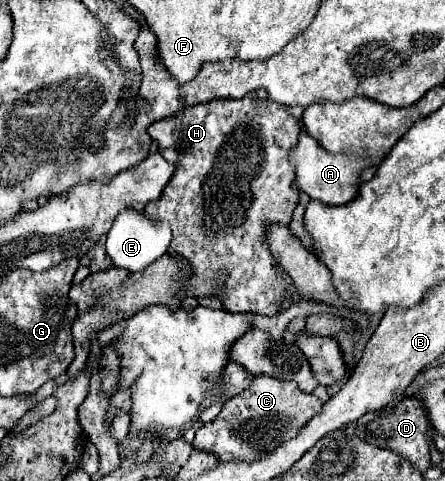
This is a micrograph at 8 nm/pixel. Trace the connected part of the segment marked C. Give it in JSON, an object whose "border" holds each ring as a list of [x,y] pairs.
{"border":[[[255,376],[247,390],[223,404],[213,422],[203,424],[203,428],[195,434],[193,448],[215,454],[219,462],[251,462],[273,452],[279,444],[295,438],[303,424],[321,412],[321,406],[323,402],[317,396],[303,392],[295,382],[277,380],[271,376]]]}

